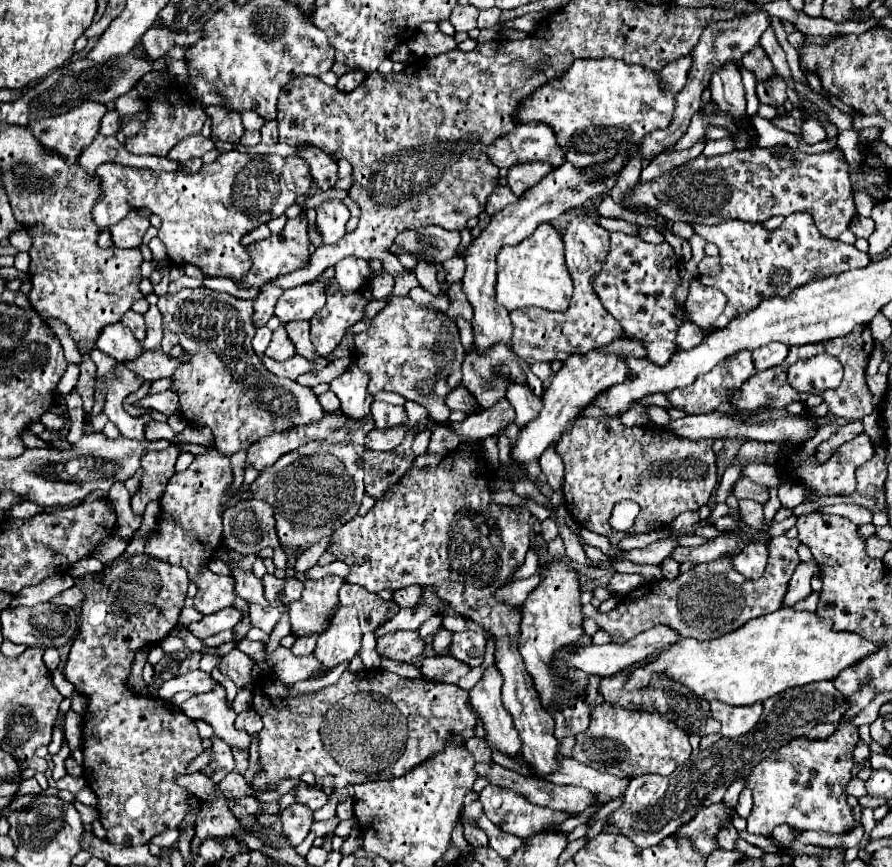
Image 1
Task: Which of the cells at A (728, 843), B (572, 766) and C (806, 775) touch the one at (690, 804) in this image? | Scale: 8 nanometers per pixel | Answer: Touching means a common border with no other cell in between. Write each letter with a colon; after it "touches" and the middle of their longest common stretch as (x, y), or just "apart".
A: apart
B: touches (628, 785)
C: touches (775, 751)

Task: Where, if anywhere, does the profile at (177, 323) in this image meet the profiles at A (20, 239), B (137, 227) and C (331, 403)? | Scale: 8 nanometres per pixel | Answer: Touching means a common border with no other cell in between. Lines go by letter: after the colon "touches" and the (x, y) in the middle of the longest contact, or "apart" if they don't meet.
A: apart
B: apart
C: touches (320, 403)

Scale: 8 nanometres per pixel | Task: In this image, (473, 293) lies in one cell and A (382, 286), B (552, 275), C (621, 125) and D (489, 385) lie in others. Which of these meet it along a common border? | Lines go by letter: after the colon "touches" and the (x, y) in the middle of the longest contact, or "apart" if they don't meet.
A: apart
B: touches (496, 263)
C: touches (583, 166)
D: touches (490, 348)

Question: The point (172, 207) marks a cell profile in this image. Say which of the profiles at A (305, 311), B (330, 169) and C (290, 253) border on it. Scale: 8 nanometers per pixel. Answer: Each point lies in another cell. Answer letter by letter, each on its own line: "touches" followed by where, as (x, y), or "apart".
A: apart
B: touches (308, 167)
C: touches (250, 266)

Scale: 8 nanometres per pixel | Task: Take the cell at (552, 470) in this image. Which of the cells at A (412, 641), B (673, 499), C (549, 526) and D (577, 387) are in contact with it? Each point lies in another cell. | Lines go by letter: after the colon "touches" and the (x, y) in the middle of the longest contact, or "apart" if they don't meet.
A: apart
B: touches (564, 466)
C: apart
D: touches (544, 452)

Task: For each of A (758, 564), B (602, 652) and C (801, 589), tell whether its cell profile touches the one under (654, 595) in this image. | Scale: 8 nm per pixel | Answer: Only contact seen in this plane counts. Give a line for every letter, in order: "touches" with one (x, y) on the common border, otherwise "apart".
A: touches (746, 577)
B: touches (646, 630)
C: touches (788, 583)

